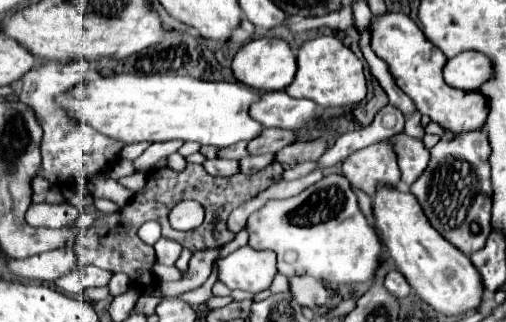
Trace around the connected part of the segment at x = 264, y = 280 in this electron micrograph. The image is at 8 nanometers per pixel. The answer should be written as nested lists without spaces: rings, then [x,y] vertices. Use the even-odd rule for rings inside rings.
[[[250,245],[236,249],[226,259],[216,261],[216,265],[220,271],[220,281],[224,281],[230,289],[242,289],[250,293],[270,289],[274,277],[278,275],[274,253],[258,251]]]

